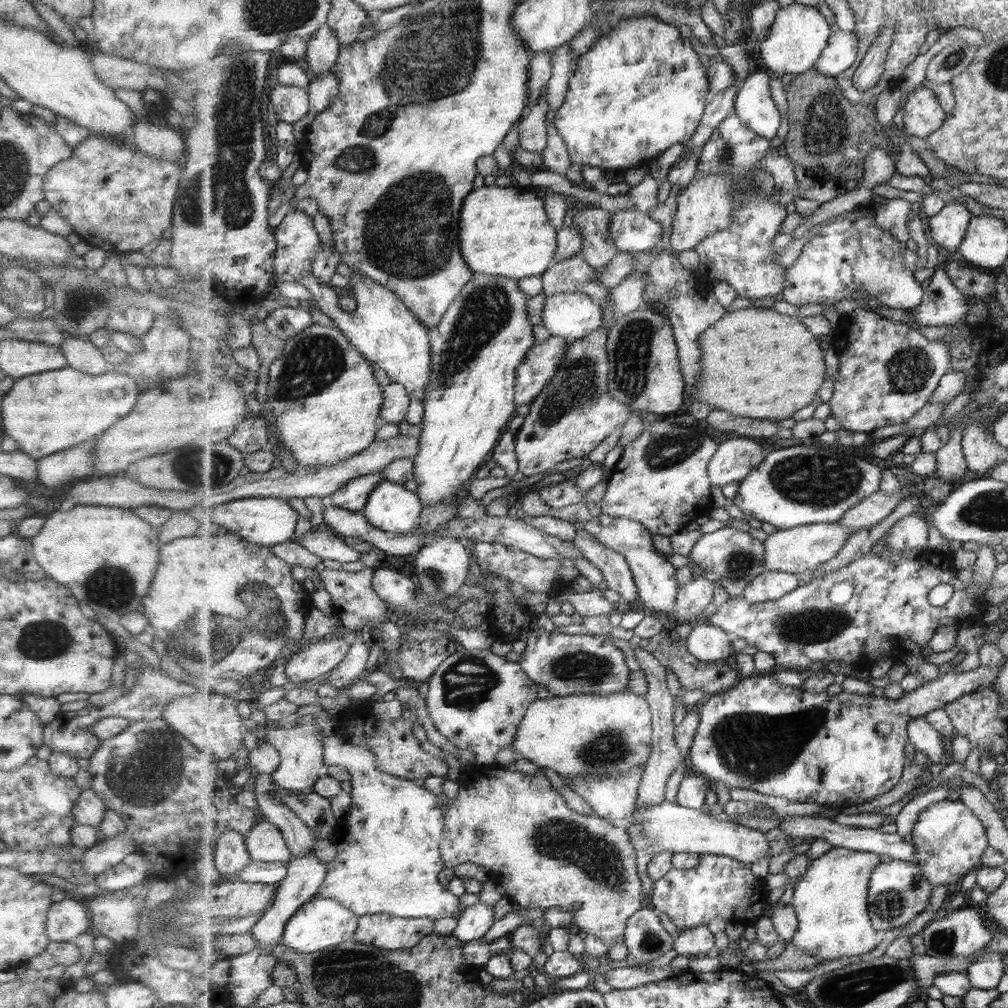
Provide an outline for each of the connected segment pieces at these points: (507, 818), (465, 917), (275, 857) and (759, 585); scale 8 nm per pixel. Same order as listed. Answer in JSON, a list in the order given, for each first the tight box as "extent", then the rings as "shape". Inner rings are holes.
[{"extent":[441,765,651,948],"shape":[[[475,765],[469,769],[470,771],[466,773],[465,771],[460,772],[463,781],[463,785],[458,789],[458,795],[451,804],[447,804],[447,799],[444,795],[441,798],[445,803],[445,837],[444,842],[441,845],[442,857],[446,863],[447,868],[455,868],[463,862],[472,862],[474,864],[480,864],[482,867],[487,868],[490,873],[490,878],[498,881],[498,884],[503,885],[506,888],[508,896],[513,900],[516,906],[521,906],[524,908],[560,908],[569,911],[574,916],[574,923],[581,931],[587,933],[587,935],[597,936],[601,938],[607,946],[610,948],[617,942],[622,942],[625,944],[627,921],[634,916],[638,910],[641,910],[645,906],[649,906],[649,900],[651,893],[643,893],[643,886],[641,886],[641,878],[637,874],[637,853],[634,847],[633,838],[629,834],[626,828],[615,827],[607,819],[601,818],[597,814],[579,814],[575,810],[571,810],[565,802],[565,798],[556,792],[551,786],[549,777],[540,769],[534,775],[527,775],[520,771],[509,771],[507,768],[500,768],[500,770],[495,770],[491,768],[491,778],[485,776],[485,772],[481,770],[481,766]],[[477,832],[482,832],[482,836],[477,836]]]},{"extent":[453,902,497,944],"shape":[[[479,902],[473,906],[466,907],[465,910],[461,912],[461,915],[458,918],[457,930],[453,932],[453,935],[464,944],[475,940],[482,940],[485,938],[485,934],[493,928],[493,923],[495,921],[497,920],[495,920],[494,917],[494,906]]]},{"extent":[246,817,293,863],"shape":[[[266,817],[246,836],[246,845],[253,861],[289,863],[293,860],[284,834]]]},{"extent":[744,570,799,604],"shape":[[[766,570],[751,581],[744,598],[754,604],[777,601],[798,587],[799,577],[796,574]]]}]

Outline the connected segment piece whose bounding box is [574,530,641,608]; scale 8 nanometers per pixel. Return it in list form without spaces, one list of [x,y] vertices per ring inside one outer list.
[[[579,530],[574,538],[574,545],[580,554],[603,574],[603,587],[621,594],[627,608],[638,608],[641,600],[639,587],[634,579],[628,560],[623,553],[599,542],[589,532]]]

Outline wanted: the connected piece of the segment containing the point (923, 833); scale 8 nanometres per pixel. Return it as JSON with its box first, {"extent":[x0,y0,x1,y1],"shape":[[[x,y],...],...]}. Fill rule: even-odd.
{"extent":[911,799,990,888],"shape":[[[945,799],[923,809],[918,814],[911,835],[916,850],[915,863],[922,867],[923,874],[935,888],[939,884],[947,888],[948,884],[959,882],[980,864],[983,852],[990,847],[990,839],[982,819],[960,800]]]}

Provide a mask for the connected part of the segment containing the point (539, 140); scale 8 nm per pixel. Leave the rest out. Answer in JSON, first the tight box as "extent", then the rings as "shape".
{"extent":[514,99,549,152],"shape":[[[538,99],[539,102],[530,106],[528,113],[519,124],[514,126],[520,132],[520,145],[531,152],[543,152],[548,145],[548,130],[546,125],[549,102]]]}

